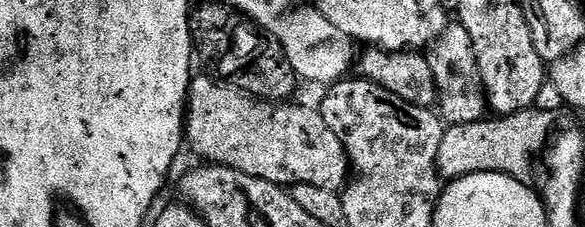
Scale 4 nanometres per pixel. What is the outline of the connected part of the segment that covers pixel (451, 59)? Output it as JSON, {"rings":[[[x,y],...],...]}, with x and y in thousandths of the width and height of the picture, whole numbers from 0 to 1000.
{"rings":[[[783,106],[766,110],[764,137],[747,181],[737,189],[728,264],[733,300],[740,300],[744,361],[750,374],[754,471],[757,467],[756,515],[771,546],[827,533],[831,502],[826,498],[834,498],[836,485],[832,419],[812,260],[812,185],[802,176],[795,123]]]}

